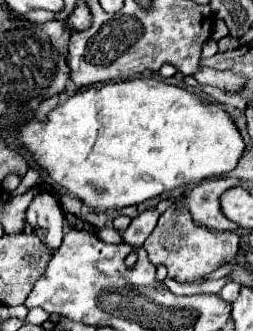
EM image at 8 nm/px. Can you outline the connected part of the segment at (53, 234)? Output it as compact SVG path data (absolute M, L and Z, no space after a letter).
M41 193L27 209L27 221L35 235L55 253L63 241L63 211L51 193Z

